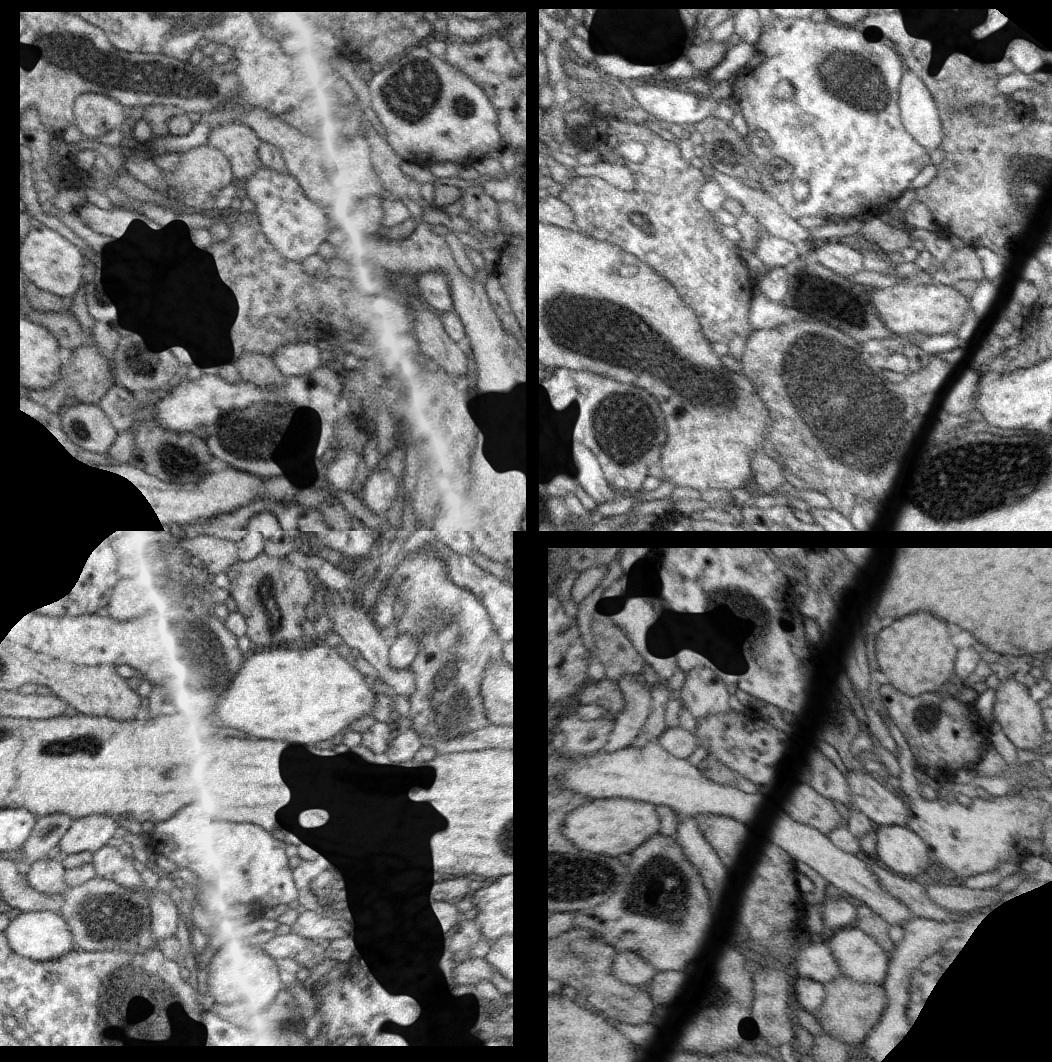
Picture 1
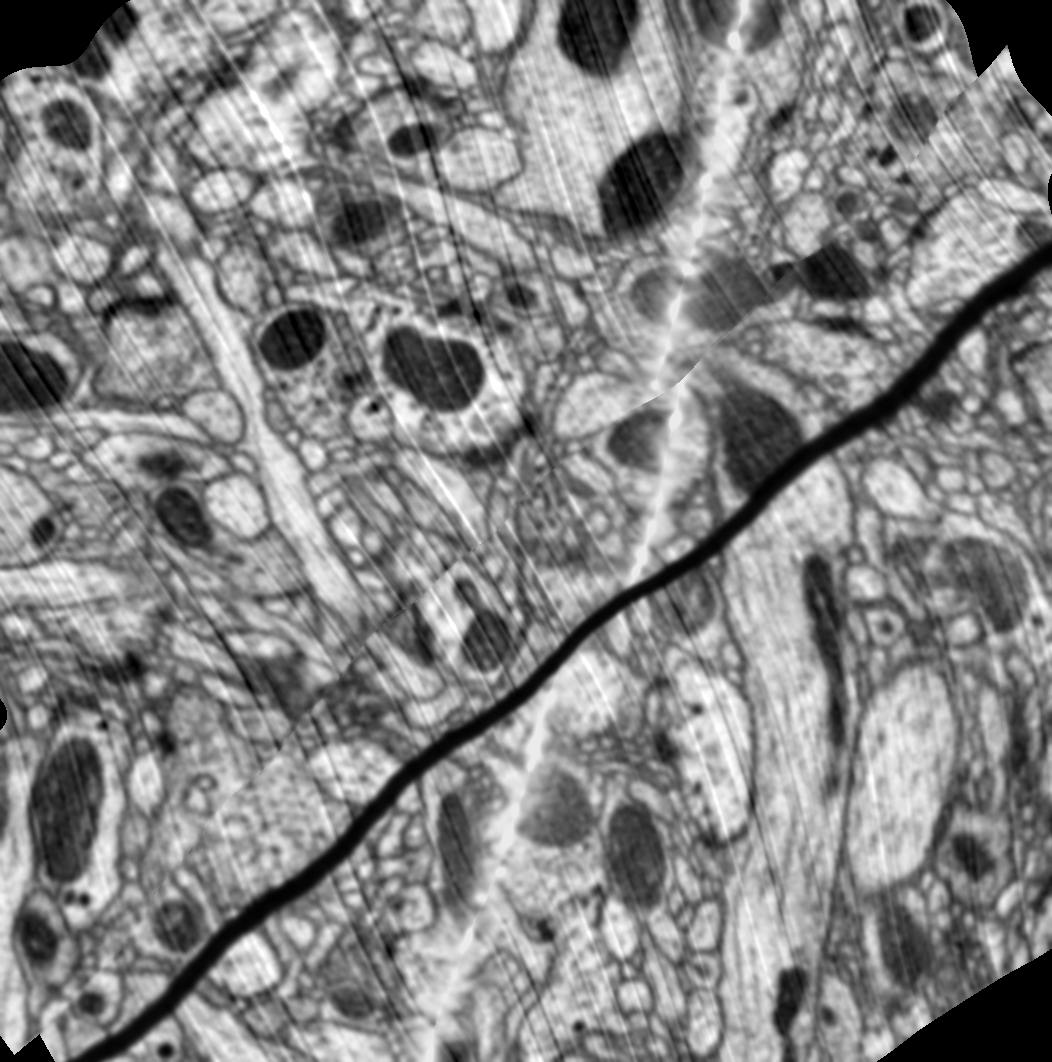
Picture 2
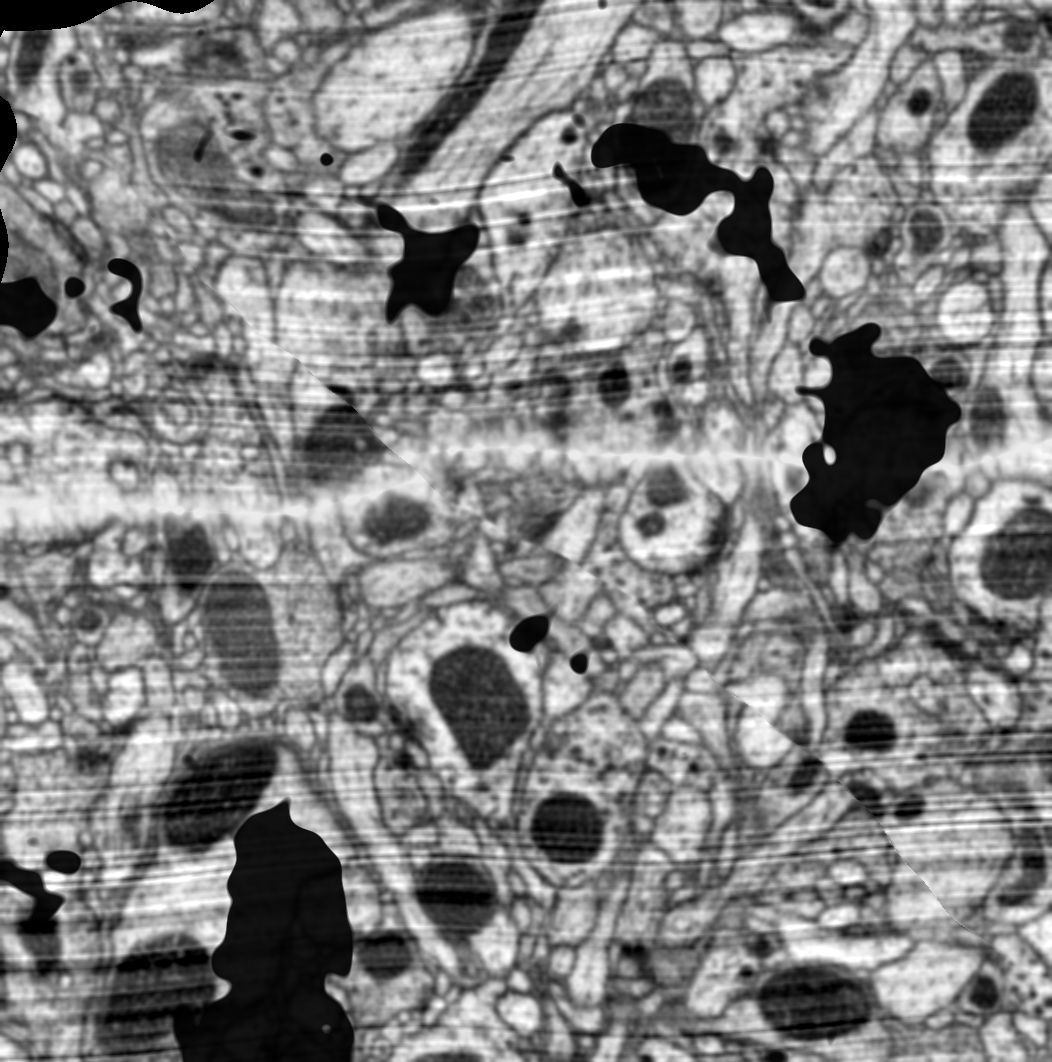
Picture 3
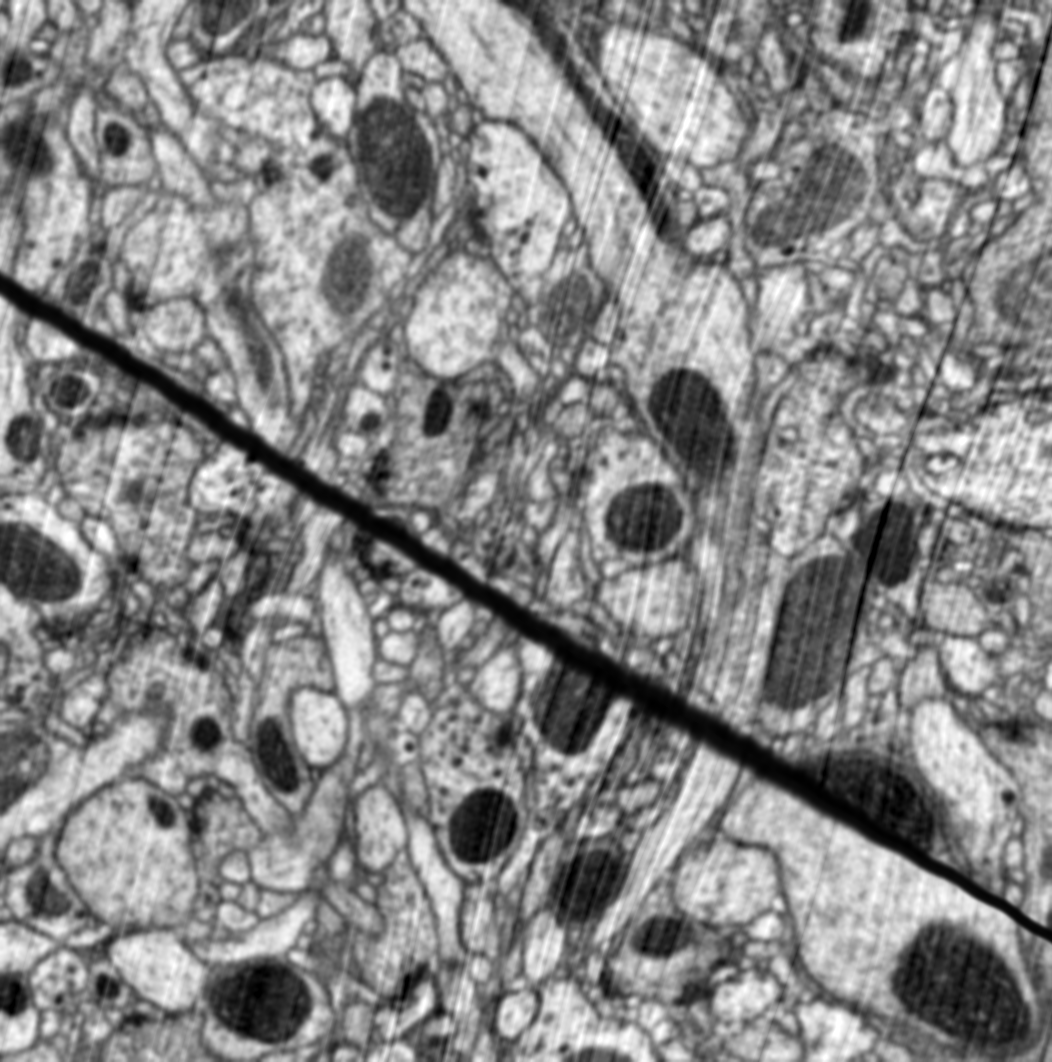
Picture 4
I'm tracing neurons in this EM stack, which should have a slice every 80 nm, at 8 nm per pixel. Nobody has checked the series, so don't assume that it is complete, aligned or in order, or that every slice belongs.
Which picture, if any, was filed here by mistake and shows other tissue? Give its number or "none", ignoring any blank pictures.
none

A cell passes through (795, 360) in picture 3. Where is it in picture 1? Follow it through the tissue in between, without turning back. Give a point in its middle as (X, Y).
(239, 145)

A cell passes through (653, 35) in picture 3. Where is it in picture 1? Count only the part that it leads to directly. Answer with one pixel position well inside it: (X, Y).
(93, 832)

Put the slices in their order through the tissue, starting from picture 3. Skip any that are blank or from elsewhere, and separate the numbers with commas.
3, 4, 2, 1

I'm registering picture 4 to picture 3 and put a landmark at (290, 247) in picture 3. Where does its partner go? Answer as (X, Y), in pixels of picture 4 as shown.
(739, 250)

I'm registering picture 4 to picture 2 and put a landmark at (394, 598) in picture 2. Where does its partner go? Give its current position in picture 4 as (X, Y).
(388, 583)

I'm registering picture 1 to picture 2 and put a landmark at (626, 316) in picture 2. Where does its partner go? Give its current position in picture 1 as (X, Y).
(824, 467)

